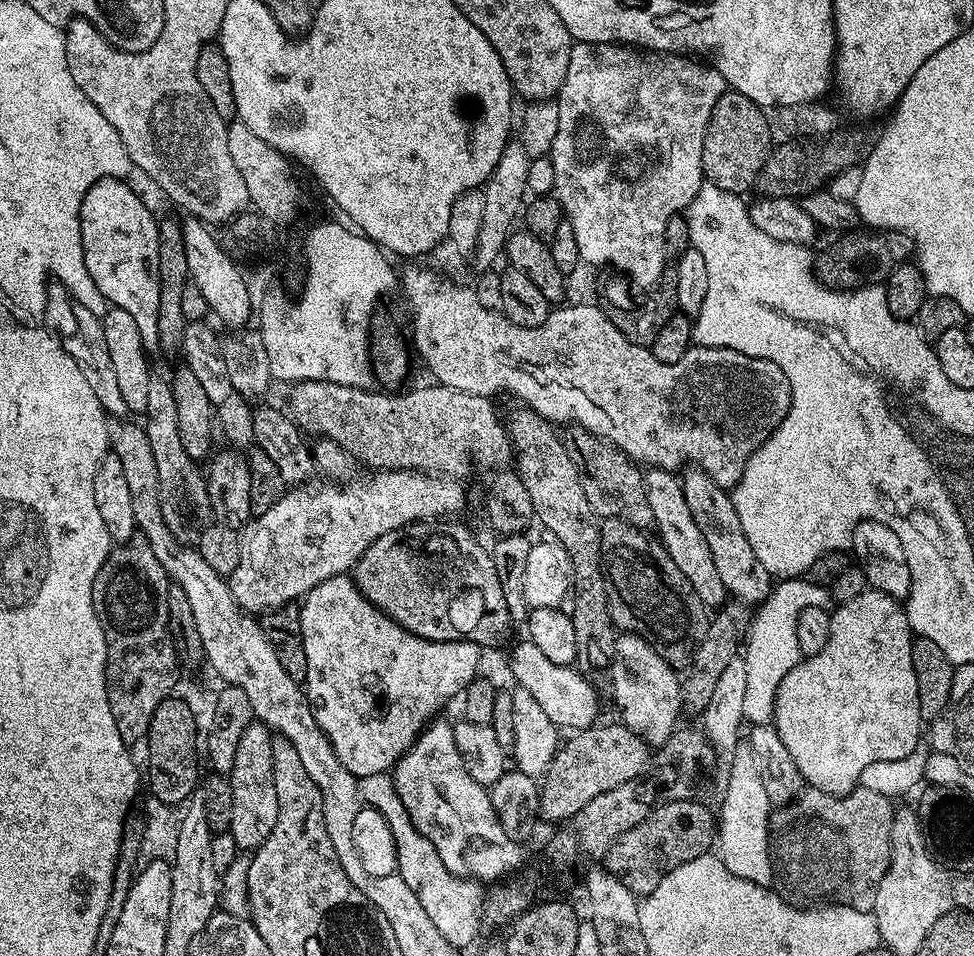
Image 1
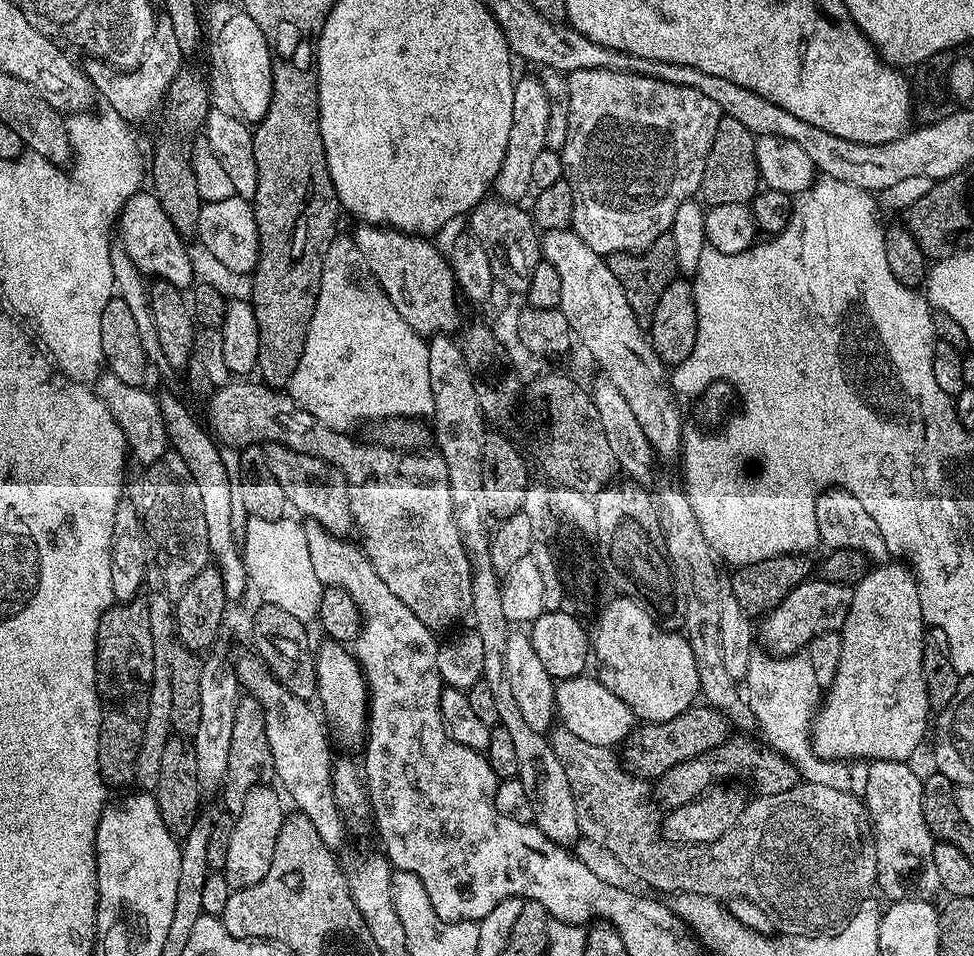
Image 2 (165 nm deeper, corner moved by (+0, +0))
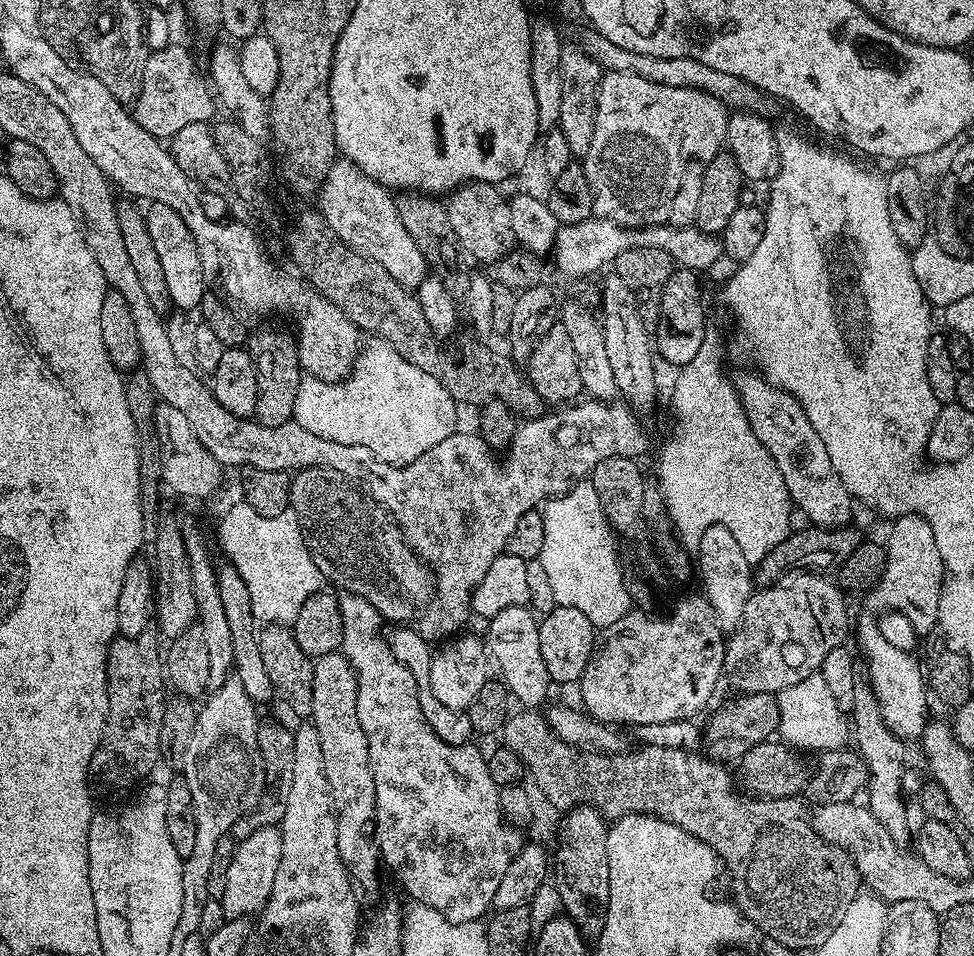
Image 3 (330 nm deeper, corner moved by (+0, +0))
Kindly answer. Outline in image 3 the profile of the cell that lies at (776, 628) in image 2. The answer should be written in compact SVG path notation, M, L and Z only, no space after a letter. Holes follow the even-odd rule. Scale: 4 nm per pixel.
M796 574L787 582L776 584L773 588L753 591L750 602L746 602L742 622L727 637L724 650L724 676L727 683L729 680L737 688L737 693L750 696L763 692L779 694L794 686L794 682L802 682L802 678L810 678L819 673L826 654L845 643L844 631L848 628L845 593L831 579L823 580L820 576L823 575Z

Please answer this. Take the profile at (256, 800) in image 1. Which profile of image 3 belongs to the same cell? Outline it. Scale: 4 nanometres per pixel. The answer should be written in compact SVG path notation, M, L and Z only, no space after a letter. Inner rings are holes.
M279 827L256 828L245 840L237 843L230 870L226 870L226 894L222 894L220 899L227 919L243 920L263 912L274 890L278 862L282 862L282 834Z

